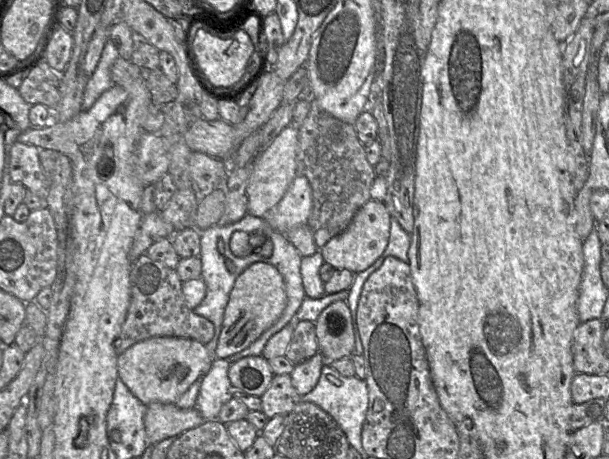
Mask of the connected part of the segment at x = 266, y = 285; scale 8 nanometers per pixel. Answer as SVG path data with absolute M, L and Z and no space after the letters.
M256 262L246 268L236 279L225 309L217 358L228 359L251 345L279 319L286 305L286 285L277 268L264 262Z

